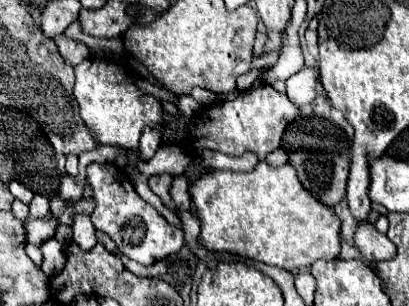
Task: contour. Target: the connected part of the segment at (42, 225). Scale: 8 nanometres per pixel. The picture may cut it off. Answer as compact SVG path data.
M42 219L30 221L30 223L28 223L28 243L40 245L42 241L46 241L48 237L54 235L56 225L58 225L56 219L52 219L52 221L42 221Z

